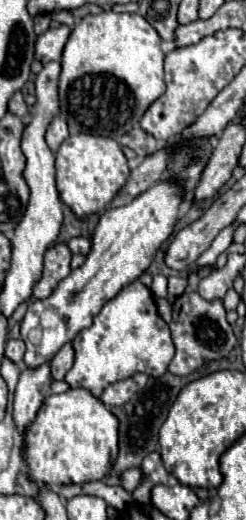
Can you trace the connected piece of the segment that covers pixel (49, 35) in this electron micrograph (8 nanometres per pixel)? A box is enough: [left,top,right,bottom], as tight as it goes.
[34,26,70,64]

